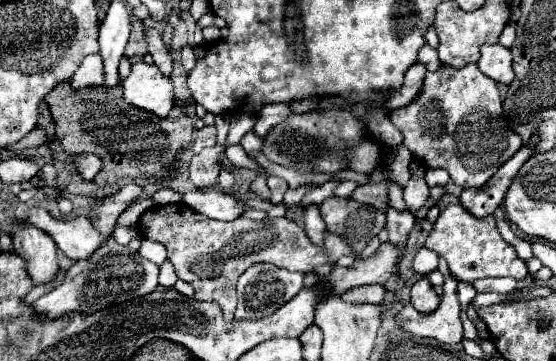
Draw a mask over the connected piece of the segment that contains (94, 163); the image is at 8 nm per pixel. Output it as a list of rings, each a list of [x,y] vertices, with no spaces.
[[[78,155],[78,159],[76,159],[76,171],[84,179],[94,179],[100,169],[102,169],[100,157],[96,157],[96,155]]]

